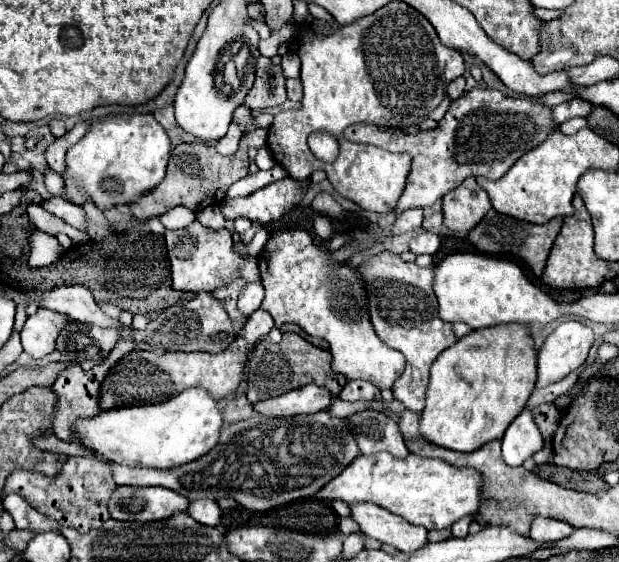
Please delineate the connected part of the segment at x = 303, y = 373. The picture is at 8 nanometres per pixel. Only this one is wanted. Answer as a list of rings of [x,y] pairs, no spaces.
[[[284,334],[280,344],[270,342],[268,338],[262,338],[256,346],[254,352],[248,360],[248,388],[246,388],[246,398],[250,404],[256,404],[258,400],[282,396],[294,388],[306,386],[306,384],[318,384],[326,388],[332,396],[338,396],[340,390],[346,384],[346,378],[342,374],[336,374],[330,368],[332,356],[326,350],[320,350],[300,338],[298,334]]]

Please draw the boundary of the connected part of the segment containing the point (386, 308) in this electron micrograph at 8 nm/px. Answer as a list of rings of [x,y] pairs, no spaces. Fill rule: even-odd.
[[[380,252],[366,260],[358,272],[368,288],[368,306],[374,330],[382,342],[406,356],[406,370],[396,380],[392,392],[408,410],[422,412],[424,396],[430,380],[430,366],[438,354],[450,348],[458,338],[450,322],[438,318],[438,304],[432,290],[432,268],[420,268],[414,262],[404,262],[398,254]]]

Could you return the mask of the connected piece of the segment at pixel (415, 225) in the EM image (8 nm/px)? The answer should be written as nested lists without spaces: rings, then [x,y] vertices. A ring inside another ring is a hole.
[[[412,208],[412,210],[406,210],[398,216],[394,228],[392,228],[392,236],[396,234],[406,234],[406,232],[412,232],[412,230],[418,230],[422,226],[422,210],[418,208]]]

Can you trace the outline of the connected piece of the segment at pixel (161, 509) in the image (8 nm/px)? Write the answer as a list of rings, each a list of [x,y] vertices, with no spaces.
[[[118,486],[110,496],[110,514],[116,520],[156,522],[188,510],[188,500],[168,488]]]

